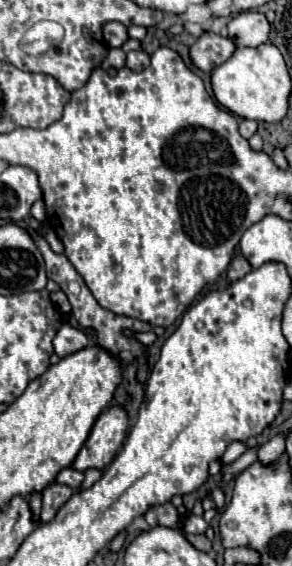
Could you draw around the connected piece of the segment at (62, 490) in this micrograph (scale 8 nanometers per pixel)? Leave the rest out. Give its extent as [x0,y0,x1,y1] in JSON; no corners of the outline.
[40,484,74,522]

